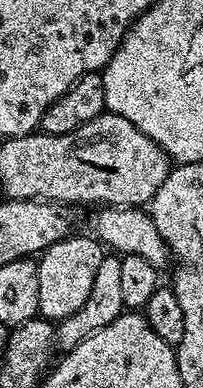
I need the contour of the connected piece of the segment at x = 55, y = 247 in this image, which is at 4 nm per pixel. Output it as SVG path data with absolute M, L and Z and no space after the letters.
M72 233L65 239L58 239L38 256L37 297L42 318L52 321L64 319L77 313L77 309L89 301L89 289L93 289L93 277L97 277L97 269L101 269L105 248L98 239L87 235Z

